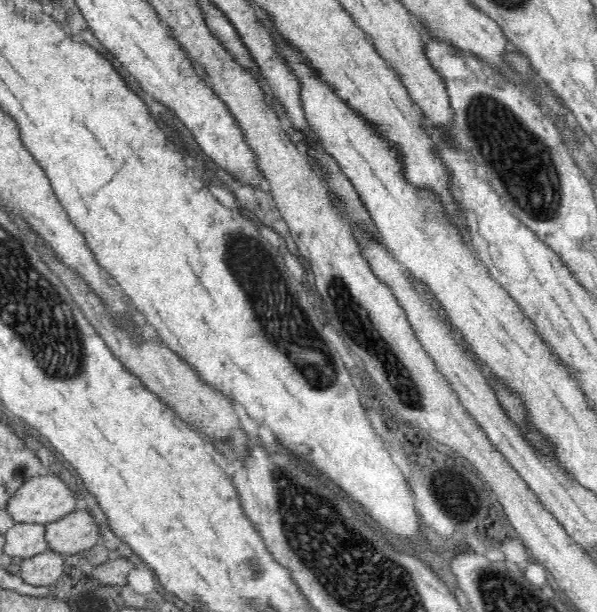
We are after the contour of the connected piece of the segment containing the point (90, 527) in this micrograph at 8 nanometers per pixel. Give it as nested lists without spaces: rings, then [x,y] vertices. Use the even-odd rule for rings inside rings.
[[[79,507],[57,522],[47,523],[44,537],[49,551],[65,556],[98,547],[98,526],[94,522],[95,518]]]

